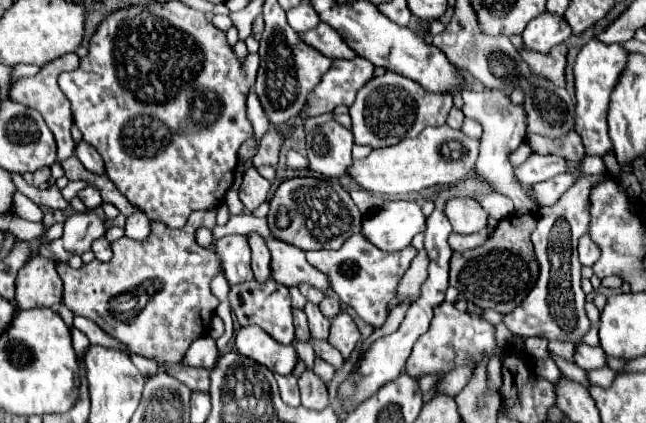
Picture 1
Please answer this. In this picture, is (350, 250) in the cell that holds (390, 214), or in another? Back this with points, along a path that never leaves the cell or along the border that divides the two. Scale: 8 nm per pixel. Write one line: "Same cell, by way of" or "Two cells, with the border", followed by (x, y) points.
Two cells, with the border (360, 233), (370, 241), (370, 244), (375, 245), (382, 252), (401, 251), (401, 249), (411, 244)

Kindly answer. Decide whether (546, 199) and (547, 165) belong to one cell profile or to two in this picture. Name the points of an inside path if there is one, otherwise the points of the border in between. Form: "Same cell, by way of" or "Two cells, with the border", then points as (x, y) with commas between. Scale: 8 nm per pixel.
Two cells, with the border (533, 185), (540, 183), (541, 181), (549, 180), (551, 179), (551, 177), (557, 176), (558, 174), (566, 173), (567, 171), (569, 171)

